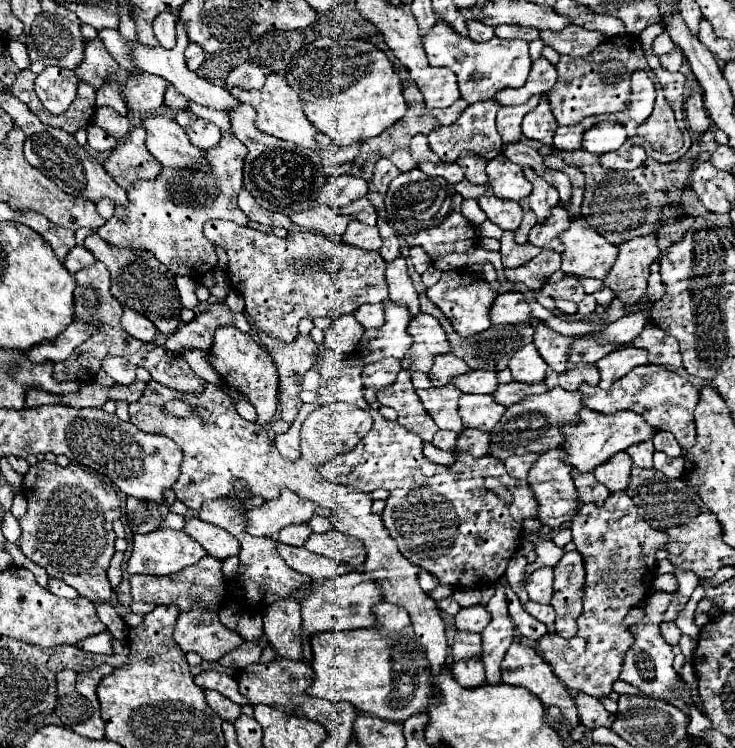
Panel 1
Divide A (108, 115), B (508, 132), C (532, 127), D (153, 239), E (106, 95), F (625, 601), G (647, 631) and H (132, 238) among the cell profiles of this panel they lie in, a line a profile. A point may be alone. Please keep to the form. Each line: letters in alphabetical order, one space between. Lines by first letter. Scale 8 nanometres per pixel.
A
B
C
D H
E
F
G

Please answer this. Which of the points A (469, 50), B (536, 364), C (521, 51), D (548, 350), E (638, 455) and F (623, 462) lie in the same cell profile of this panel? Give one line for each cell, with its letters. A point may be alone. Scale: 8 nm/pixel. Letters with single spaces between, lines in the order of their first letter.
A C
B
D
E
F

